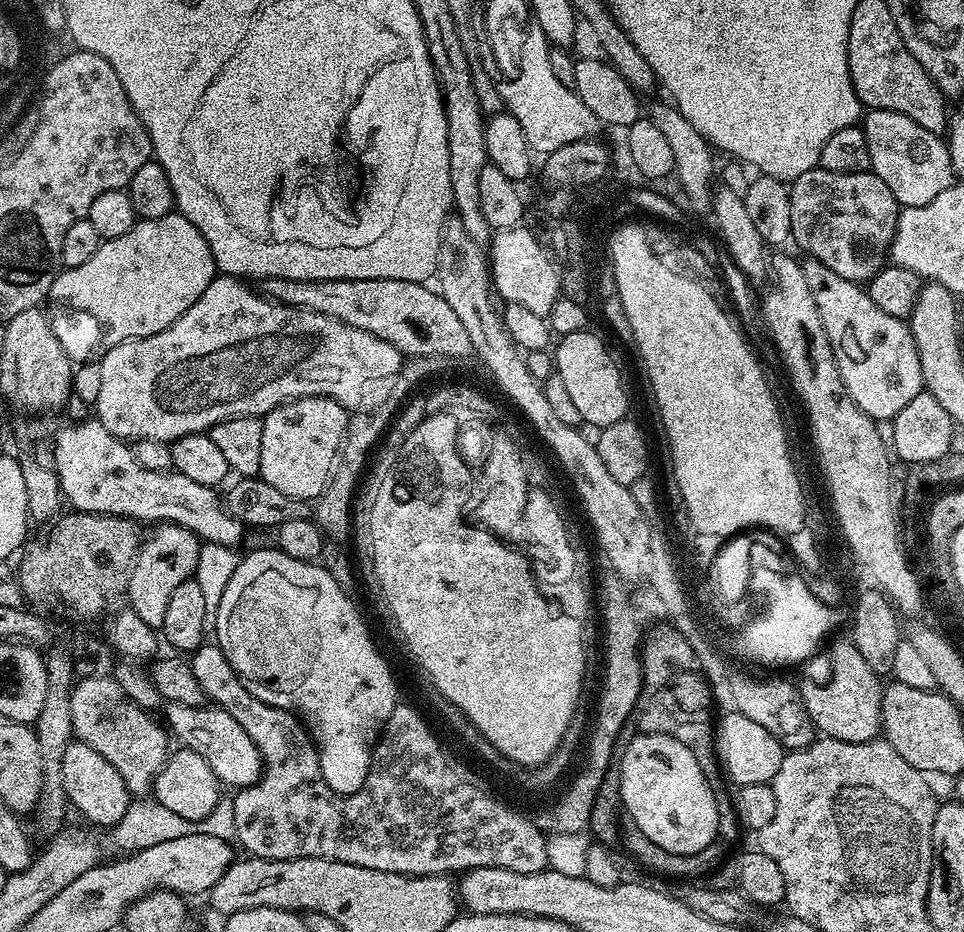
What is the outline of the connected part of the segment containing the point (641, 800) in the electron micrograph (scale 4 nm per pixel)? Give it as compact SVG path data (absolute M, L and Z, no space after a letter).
M640 732L624 744L620 761L620 802L627 819L674 858L694 856L717 843L718 806L698 758L678 738Z

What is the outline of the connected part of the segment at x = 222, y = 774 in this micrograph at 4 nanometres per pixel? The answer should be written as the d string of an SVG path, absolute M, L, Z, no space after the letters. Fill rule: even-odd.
M168 704L167 727L171 735L181 741L183 747L190 749L206 761L206 766L214 770L221 785L232 787L232 790L239 790L256 784L260 775L264 773L264 760L260 757L258 746L250 742L250 736L226 710L215 706L184 706L182 704ZM176 735L176 736L175 736Z

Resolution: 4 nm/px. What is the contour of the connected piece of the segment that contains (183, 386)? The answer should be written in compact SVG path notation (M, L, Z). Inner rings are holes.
M218 274L212 279L210 286L206 286L206 290L202 290L202 298L198 298L198 302L194 302L194 306L190 306L190 310L186 310L186 314L182 314L166 330L149 336L137 336L135 340L123 340L118 346L114 346L100 357L98 363L102 370L102 387L98 390L94 416L95 419L102 422L102 426L106 426L106 430L110 430L110 434L114 434L125 442L138 440L171 442L186 434L207 433L208 429L213 428L218 422L233 420L235 416L262 418L279 404L284 404L288 400L299 400L301 396L328 396L331 400L337 400L345 408L352 410L365 399L366 393L363 392L363 388L371 380L385 379L384 381L387 381L399 372L402 357L399 350L390 346L390 342L377 336L371 336L368 332L358 330L338 318L330 318L326 314L318 314L305 308L279 304L276 300L269 300L255 287L247 288L244 284L247 283L243 279Z

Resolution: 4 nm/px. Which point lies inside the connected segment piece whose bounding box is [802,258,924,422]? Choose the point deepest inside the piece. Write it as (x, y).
(876, 353)

